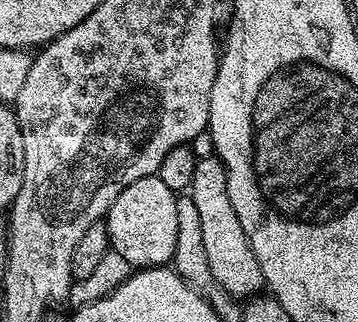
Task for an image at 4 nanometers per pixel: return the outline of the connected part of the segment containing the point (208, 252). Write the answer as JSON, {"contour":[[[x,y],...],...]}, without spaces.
{"contour":[[[219,157],[196,161],[189,196],[197,207],[205,243],[205,257],[209,259],[209,268],[217,284],[221,284],[221,288],[225,288],[225,292],[229,292],[236,300],[246,300],[258,295],[265,286],[261,264],[257,264],[257,256],[253,256],[249,236],[245,236],[245,228],[241,228],[237,212],[233,212],[233,200],[229,200],[227,169],[223,167]]]}

